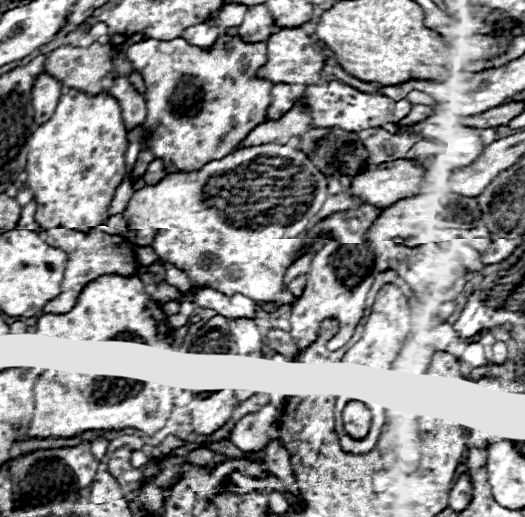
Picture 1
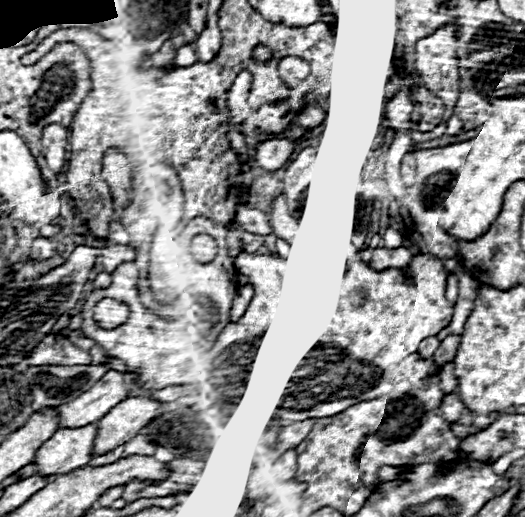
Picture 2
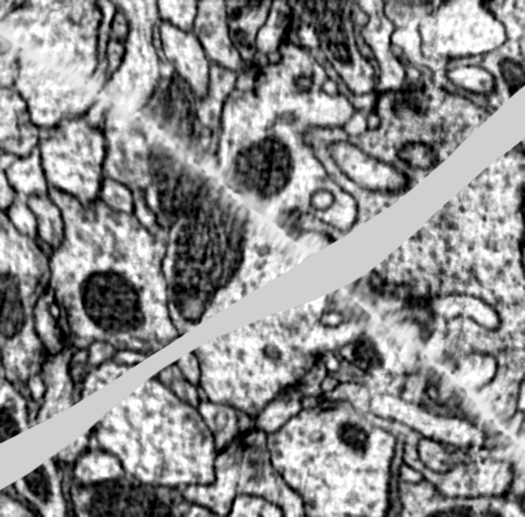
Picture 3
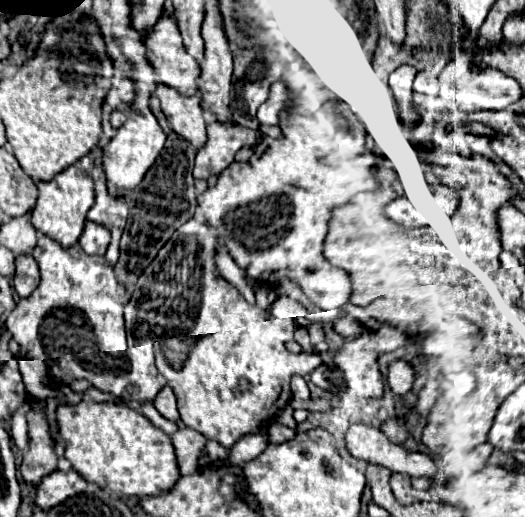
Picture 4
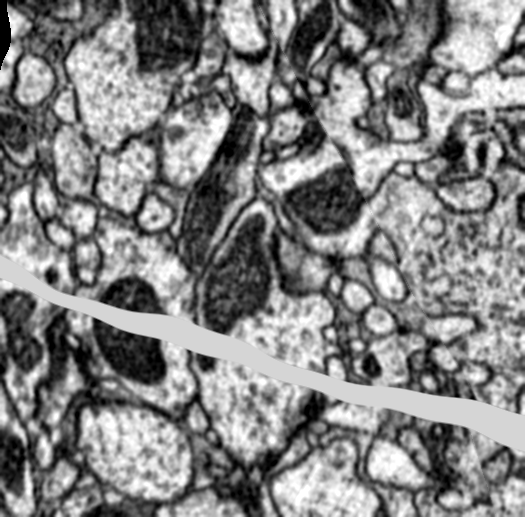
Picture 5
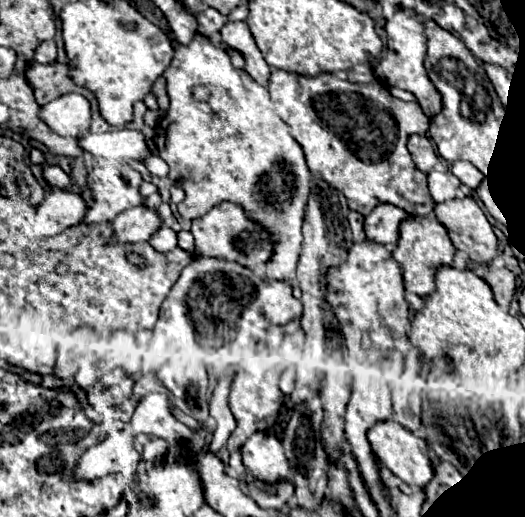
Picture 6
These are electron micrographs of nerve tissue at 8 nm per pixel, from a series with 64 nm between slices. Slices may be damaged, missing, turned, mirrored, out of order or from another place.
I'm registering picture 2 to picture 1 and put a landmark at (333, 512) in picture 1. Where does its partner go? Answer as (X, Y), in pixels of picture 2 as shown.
(174, 100)

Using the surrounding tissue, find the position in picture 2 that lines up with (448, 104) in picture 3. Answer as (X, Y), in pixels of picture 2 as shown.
(86, 169)

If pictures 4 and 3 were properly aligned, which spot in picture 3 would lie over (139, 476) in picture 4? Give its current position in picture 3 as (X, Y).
(174, 463)

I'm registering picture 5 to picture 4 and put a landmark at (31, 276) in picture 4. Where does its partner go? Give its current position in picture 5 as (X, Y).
(92, 254)

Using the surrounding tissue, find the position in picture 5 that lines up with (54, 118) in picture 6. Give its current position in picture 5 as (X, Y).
(404, 470)

